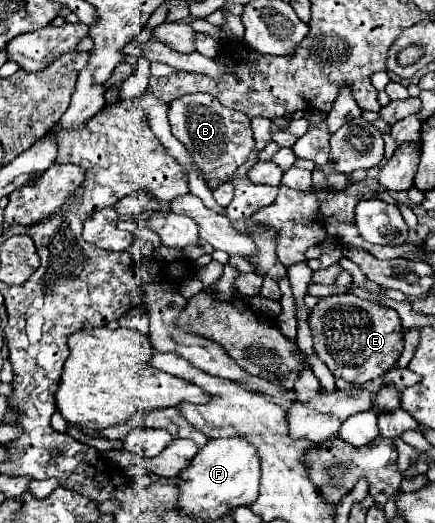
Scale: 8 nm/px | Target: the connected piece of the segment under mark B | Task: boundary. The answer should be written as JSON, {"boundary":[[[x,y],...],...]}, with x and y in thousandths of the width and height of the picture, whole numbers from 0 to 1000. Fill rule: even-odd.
{"boundary":[[[480,178],[421,182],[393,193],[389,235],[398,258],[439,289],[448,312],[471,331],[471,342],[485,361],[522,346],[540,331],[540,323],[568,308],[586,277],[572,224],[554,212],[508,205],[508,197]]]}

